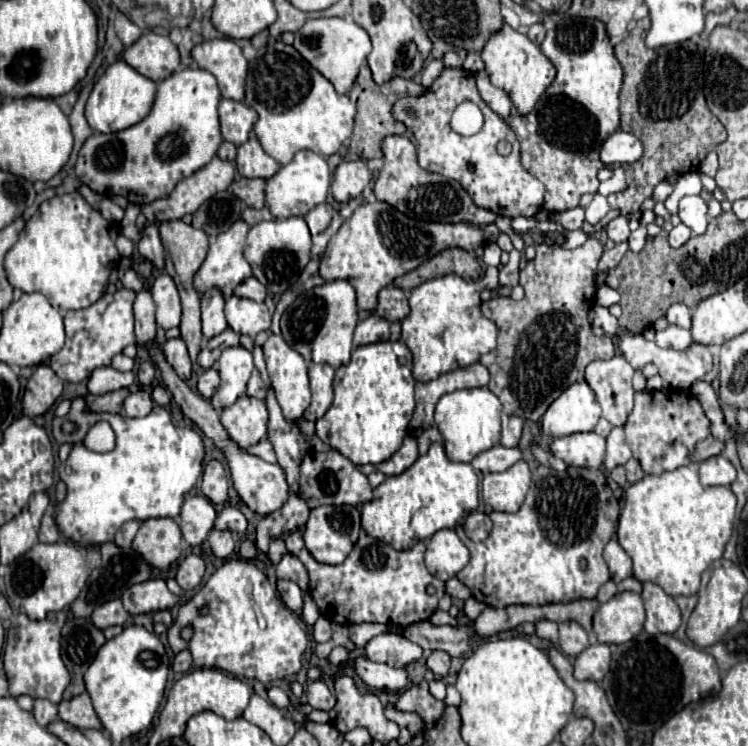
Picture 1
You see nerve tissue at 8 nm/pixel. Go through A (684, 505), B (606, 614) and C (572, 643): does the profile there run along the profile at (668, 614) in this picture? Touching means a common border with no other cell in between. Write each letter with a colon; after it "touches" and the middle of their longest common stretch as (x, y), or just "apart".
A: touches (659, 587)
B: touches (644, 611)
C: apart

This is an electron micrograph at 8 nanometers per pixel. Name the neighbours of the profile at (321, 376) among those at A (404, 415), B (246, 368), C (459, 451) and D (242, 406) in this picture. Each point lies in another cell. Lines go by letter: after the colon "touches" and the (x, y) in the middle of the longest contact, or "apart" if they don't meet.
A: touches (332, 397)
B: apart
C: apart
D: apart

